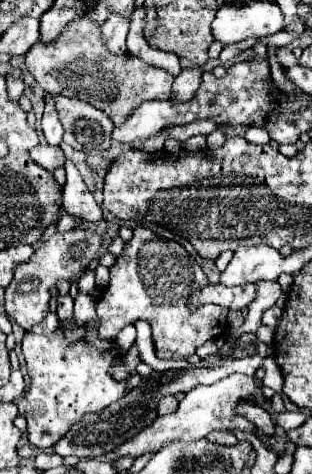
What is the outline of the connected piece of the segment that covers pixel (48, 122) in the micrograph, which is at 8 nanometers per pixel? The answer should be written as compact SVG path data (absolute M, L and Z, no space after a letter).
M46 101L46 109L44 109L44 117L42 117L42 131L50 145L62 143L62 123L58 121L54 103L50 103L50 101Z

